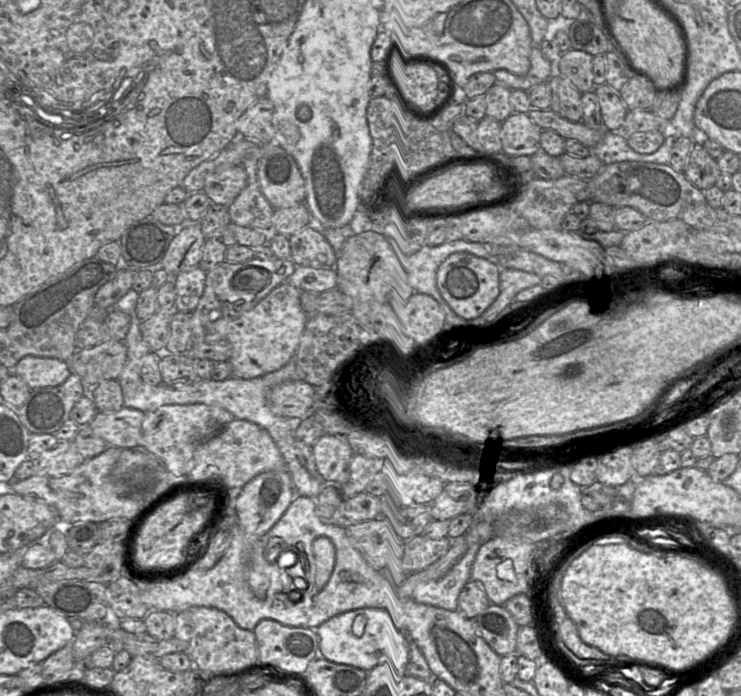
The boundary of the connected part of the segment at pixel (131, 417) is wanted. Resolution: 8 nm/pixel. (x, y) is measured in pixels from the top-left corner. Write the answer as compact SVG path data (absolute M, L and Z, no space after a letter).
M124 406L115 411L97 412L89 426L109 446L129 449L141 445L144 417L145 412Z

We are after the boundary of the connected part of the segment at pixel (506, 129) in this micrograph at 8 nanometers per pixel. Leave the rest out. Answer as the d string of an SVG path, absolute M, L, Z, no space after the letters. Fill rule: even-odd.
M513 112L501 122L502 152L508 156L531 156L538 152L542 130L527 113Z

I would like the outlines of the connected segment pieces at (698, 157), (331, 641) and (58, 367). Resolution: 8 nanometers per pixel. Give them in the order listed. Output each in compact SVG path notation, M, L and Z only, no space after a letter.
M694 143L683 174L694 186L705 190L713 187L722 173L717 160L708 154L702 144Z
M360 608L338 614L315 629L320 656L336 664L370 671L379 664L389 664L398 675L405 675L409 661L409 640L400 632L383 609Z
M26 356L19 360L12 373L22 379L30 389L35 389L61 385L72 372L66 361Z

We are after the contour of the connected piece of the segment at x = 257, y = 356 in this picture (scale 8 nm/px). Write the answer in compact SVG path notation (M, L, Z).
M284 283L228 324L225 340L232 349L228 362L233 377L240 379L260 377L280 369L290 361L299 346L310 317L301 307L301 292L294 286Z

